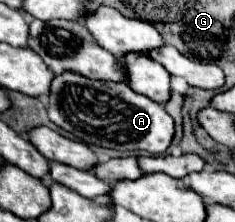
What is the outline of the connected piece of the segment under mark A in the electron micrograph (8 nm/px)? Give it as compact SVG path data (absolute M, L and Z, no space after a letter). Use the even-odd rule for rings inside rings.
M67 71L53 77L45 107L55 125L89 145L117 151L149 151L157 155L169 147L173 137L173 119L163 105L135 93L127 83L91 81L79 77L79 73Z

